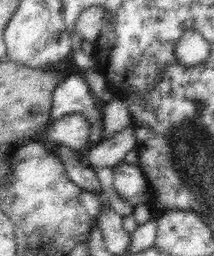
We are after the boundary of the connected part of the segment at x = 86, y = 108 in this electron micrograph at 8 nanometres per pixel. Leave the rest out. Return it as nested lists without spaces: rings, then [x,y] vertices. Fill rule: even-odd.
[[[82,72],[70,74],[53,90],[49,125],[65,114],[79,113],[87,116],[87,120],[91,122],[89,137],[101,138],[102,112],[97,103],[98,99],[89,88]]]

